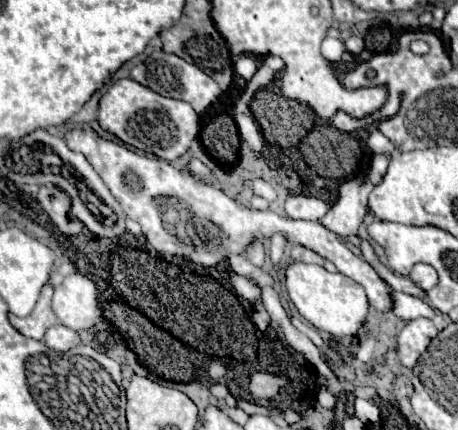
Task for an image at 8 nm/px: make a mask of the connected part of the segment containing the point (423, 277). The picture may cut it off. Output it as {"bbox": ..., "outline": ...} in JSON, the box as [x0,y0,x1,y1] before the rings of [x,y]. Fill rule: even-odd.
{"bbox":[409,263,438,292],"outline":[[[424,263],[415,265],[409,277],[420,289],[426,292],[438,283],[436,270],[431,265]]]}

